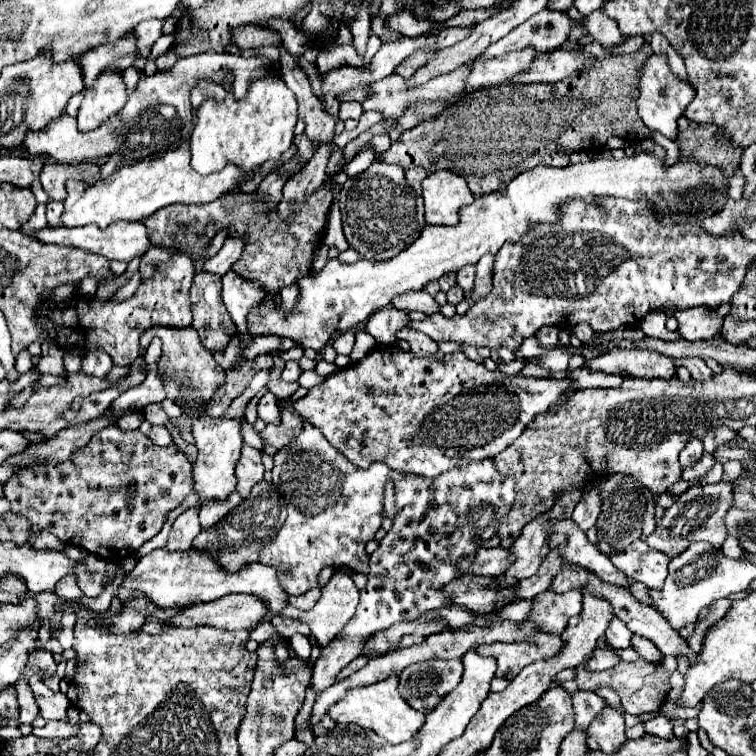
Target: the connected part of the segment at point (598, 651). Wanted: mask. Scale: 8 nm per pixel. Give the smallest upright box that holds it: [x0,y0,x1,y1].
[587,648,621,670]

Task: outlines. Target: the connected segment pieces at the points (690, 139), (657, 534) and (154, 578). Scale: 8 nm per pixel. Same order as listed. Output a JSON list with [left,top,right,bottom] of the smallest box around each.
[[677,116,744,178],[645,482,733,558],[115,548,289,614]]

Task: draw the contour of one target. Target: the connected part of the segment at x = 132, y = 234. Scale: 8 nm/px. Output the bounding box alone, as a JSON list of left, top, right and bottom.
[33,222,149,262]

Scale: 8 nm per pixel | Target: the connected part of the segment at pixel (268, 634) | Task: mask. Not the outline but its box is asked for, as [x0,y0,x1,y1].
[247,622,281,652]

